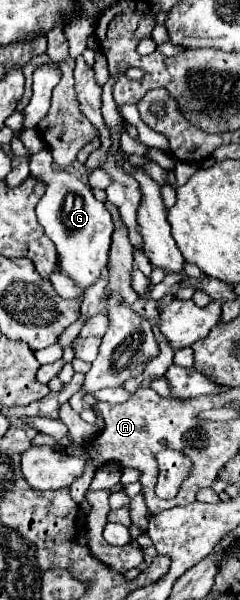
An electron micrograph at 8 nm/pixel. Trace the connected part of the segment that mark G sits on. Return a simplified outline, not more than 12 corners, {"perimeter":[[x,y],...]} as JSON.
{"perimeter":[[31,157],[37,219],[83,291],[109,263],[113,221],[81,179]]}

